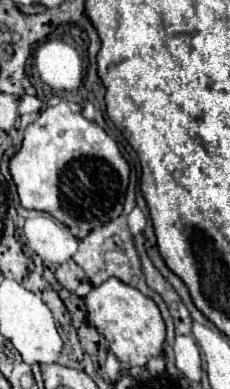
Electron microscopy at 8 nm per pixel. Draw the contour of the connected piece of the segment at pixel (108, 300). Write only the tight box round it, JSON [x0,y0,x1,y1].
[86,278,166,366]

